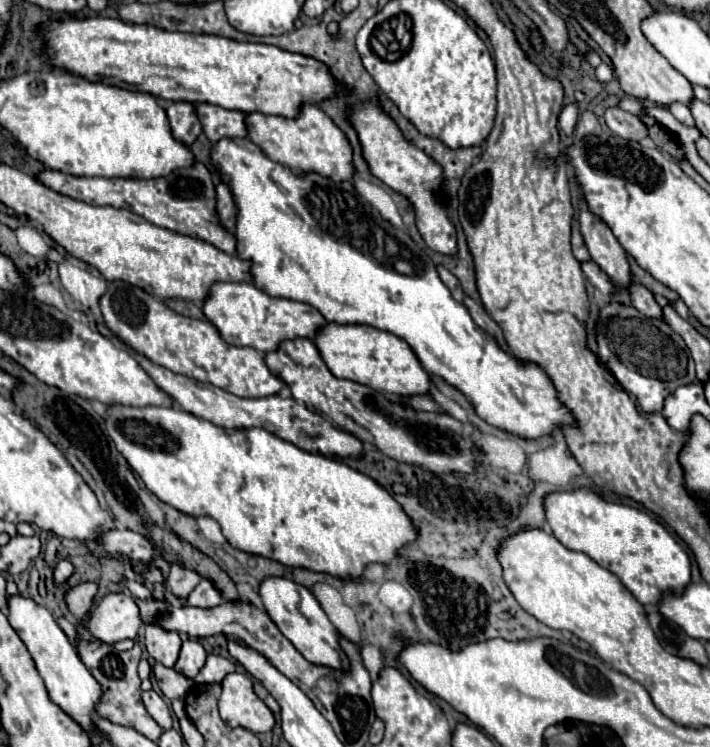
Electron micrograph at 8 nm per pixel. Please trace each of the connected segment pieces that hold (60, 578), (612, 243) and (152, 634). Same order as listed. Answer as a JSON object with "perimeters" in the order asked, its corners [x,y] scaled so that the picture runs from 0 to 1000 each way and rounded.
{"perimeters":[[[[85,750],[76,760],[76,779],[79,784],[90,784],[96,779],[96,774],[104,768],[104,758],[99,750]]],[[[817,265],[817,308],[834,348],[868,378],[870,388],[879,388],[882,380],[890,375],[882,337],[862,308],[828,281],[823,265]]],[[[208,835],[206,838],[206,854],[203,854],[203,862],[206,862],[206,870],[208,876],[231,889],[234,894],[242,894],[251,884],[251,876],[254,876],[254,851],[248,846],[234,846],[228,843],[225,838],[217,838],[217,835]]]]}

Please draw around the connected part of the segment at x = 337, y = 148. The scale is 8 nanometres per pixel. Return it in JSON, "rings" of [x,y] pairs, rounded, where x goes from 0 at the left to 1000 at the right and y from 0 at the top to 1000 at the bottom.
{"rings":[[[425,139],[420,158],[400,158],[400,155],[372,155],[366,150],[346,153],[346,174],[349,185],[377,206],[377,212],[389,212],[389,217],[406,222],[408,228],[428,233],[428,230],[448,230],[468,241],[496,241],[496,198],[482,179],[479,171],[445,142],[445,139]]]}

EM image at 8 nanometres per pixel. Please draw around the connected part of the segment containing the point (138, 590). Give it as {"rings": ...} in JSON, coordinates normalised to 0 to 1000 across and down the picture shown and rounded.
{"rings":[[[175,775],[172,779],[173,786],[182,787],[183,794],[200,803],[208,802],[211,798],[211,788],[203,782],[193,779],[192,776]]]}

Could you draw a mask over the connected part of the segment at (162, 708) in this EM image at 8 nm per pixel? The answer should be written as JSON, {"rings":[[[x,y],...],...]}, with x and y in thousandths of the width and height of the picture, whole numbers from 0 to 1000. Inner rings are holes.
{"rings":[[[217,924],[203,926],[203,929],[200,929],[200,940],[203,940],[206,950],[211,953],[211,959],[214,959],[231,977],[239,977],[239,975],[242,975],[239,950],[237,950],[234,940],[225,934],[225,929],[220,929]]]}

